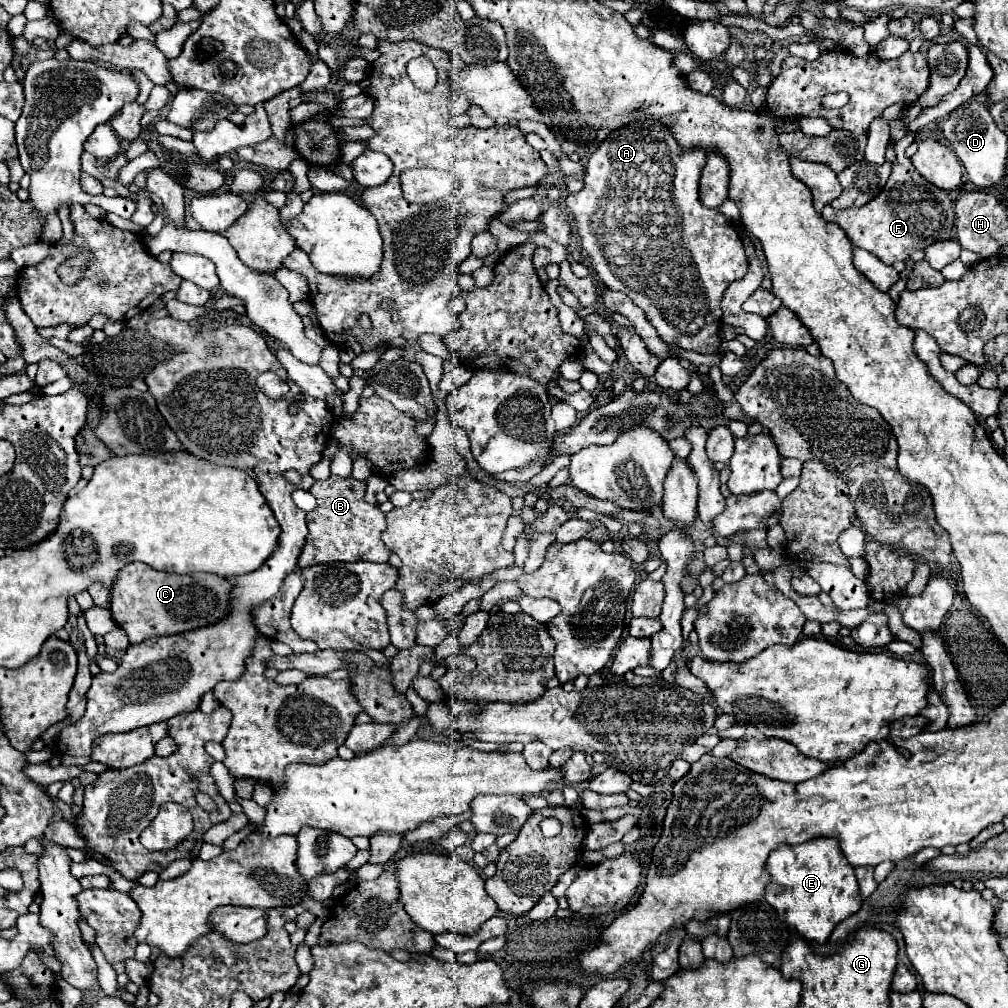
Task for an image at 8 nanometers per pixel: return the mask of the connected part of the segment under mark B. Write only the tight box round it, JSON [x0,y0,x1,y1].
[298,475,390,569]

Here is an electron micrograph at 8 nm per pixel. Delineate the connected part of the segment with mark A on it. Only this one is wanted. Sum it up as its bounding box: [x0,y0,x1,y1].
[566,123,748,353]

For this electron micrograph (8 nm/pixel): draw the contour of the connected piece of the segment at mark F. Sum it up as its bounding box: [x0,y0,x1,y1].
[822,133,954,265]

